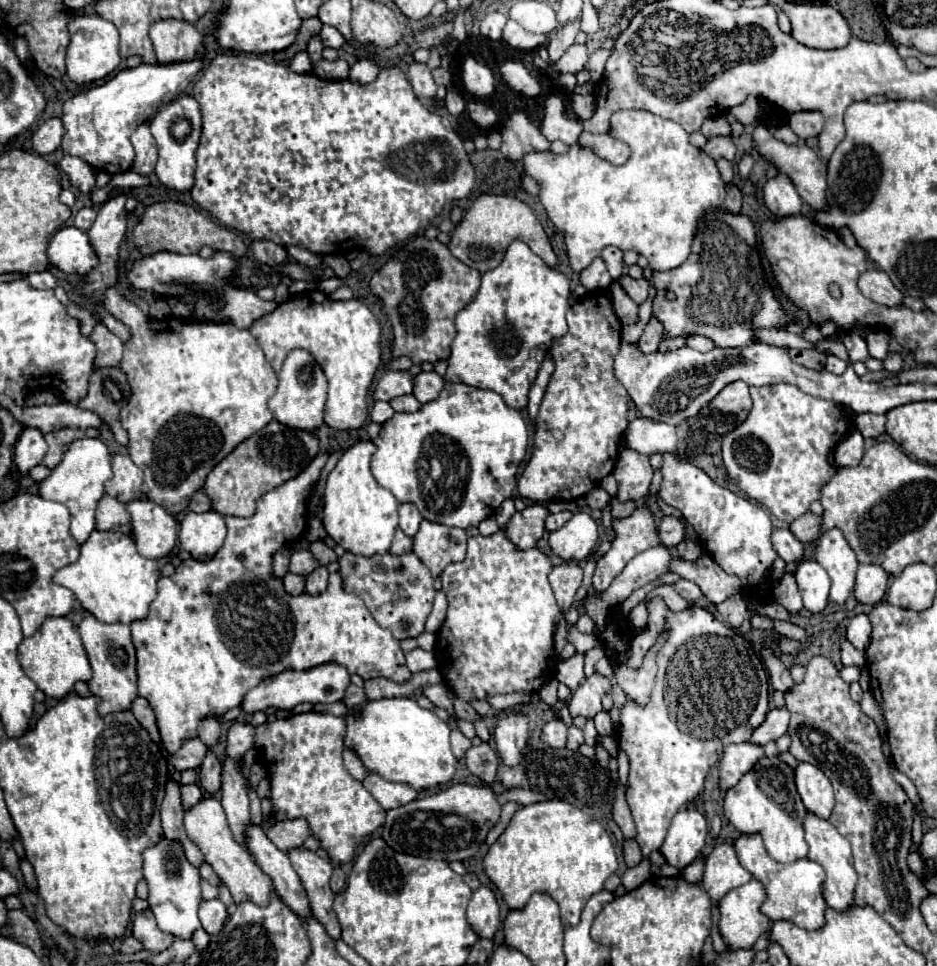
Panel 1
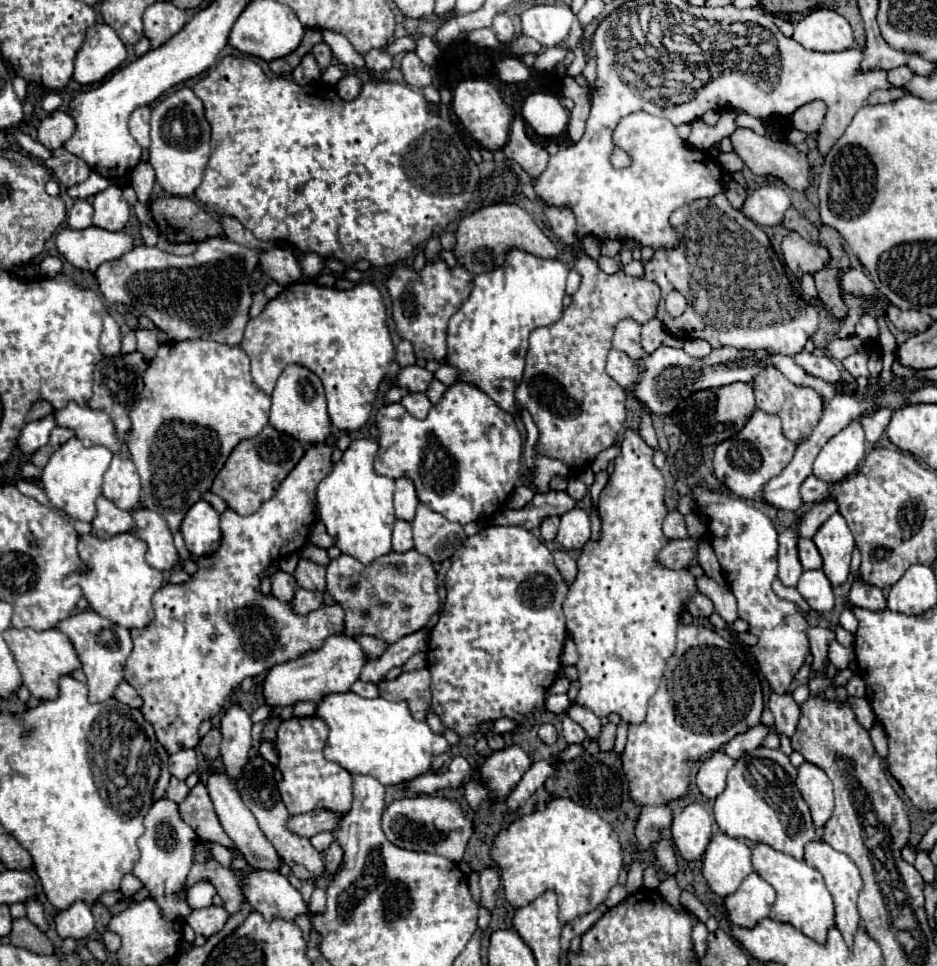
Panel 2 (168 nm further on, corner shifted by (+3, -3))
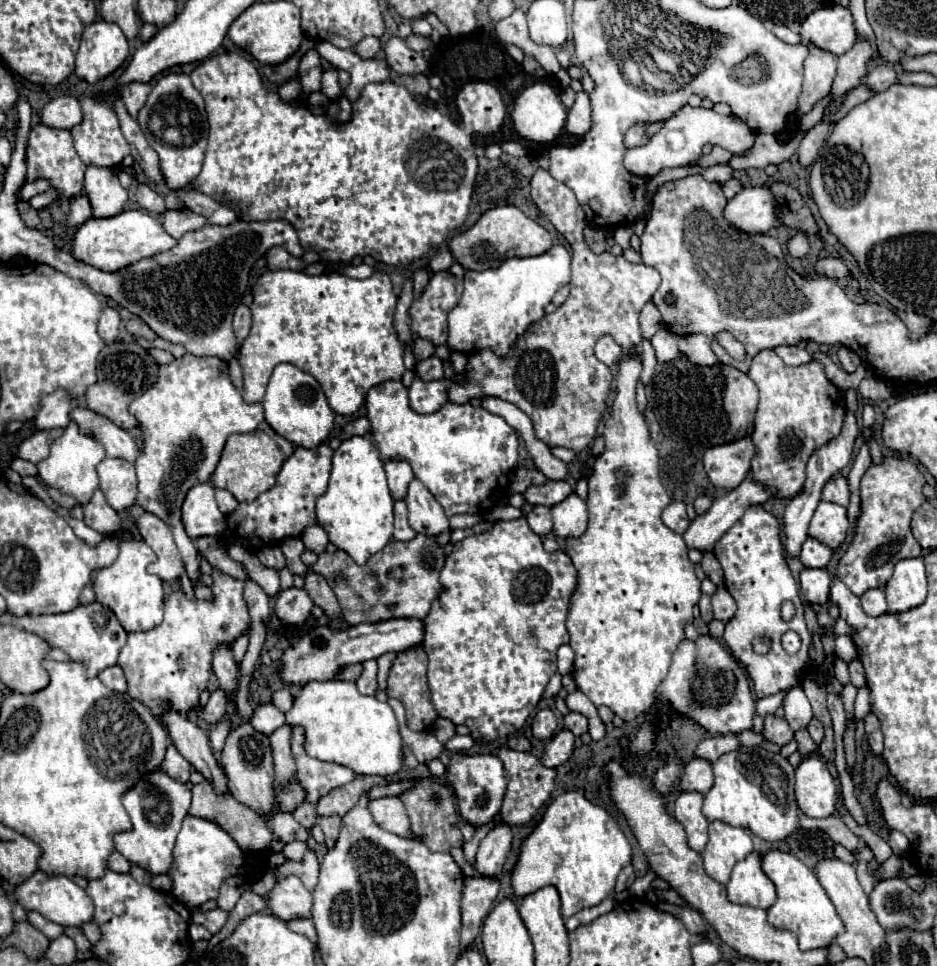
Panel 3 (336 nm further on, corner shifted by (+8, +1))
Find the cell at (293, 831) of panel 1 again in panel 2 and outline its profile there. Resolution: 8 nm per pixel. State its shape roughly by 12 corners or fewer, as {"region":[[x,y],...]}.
{"region":[[320,808],[292,816],[290,830],[312,838],[334,832],[342,814]]}

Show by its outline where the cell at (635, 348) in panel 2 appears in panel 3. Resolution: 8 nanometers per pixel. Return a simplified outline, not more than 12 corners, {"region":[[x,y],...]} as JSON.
{"region":[[625,350],[567,630],[573,680],[647,712],[701,582]]}

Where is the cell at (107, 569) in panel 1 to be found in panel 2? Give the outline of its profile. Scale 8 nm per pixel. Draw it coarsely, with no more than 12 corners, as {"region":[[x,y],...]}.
{"region":[[126,532],[78,538],[92,610],[128,630],[154,620],[164,576]]}

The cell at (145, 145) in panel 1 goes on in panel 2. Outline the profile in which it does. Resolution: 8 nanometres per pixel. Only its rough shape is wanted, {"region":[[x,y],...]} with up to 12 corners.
{"region":[[150,106],[130,116],[130,134],[142,148],[150,146]]}

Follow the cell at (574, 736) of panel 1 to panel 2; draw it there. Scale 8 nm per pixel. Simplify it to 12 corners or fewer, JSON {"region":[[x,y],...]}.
{"region":[[570,716],[562,718],[568,744],[582,744],[586,732]]}

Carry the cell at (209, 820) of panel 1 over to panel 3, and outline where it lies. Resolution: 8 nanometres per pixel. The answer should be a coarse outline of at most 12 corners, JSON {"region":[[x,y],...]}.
{"region":[[297,876],[281,878],[265,896],[283,920],[311,918],[313,896]]}

